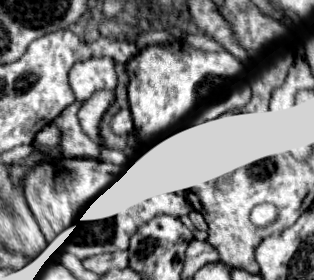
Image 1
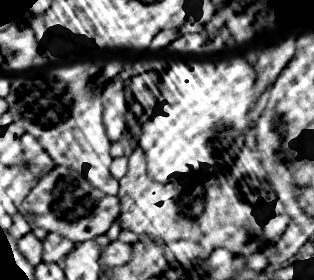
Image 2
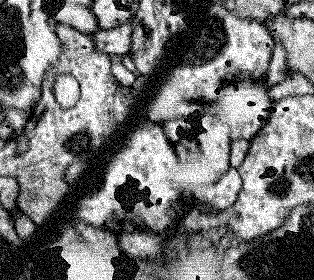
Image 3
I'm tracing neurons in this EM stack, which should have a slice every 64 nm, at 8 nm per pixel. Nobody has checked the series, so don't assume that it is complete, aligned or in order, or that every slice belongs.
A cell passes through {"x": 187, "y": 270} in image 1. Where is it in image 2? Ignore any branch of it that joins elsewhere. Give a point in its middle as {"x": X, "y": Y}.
{"x": 115, "y": 253}

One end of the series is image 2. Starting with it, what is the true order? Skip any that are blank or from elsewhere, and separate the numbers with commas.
2, 3, 1

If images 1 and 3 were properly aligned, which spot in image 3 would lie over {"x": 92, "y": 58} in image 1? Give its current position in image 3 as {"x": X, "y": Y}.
{"x": 221, "y": 210}

